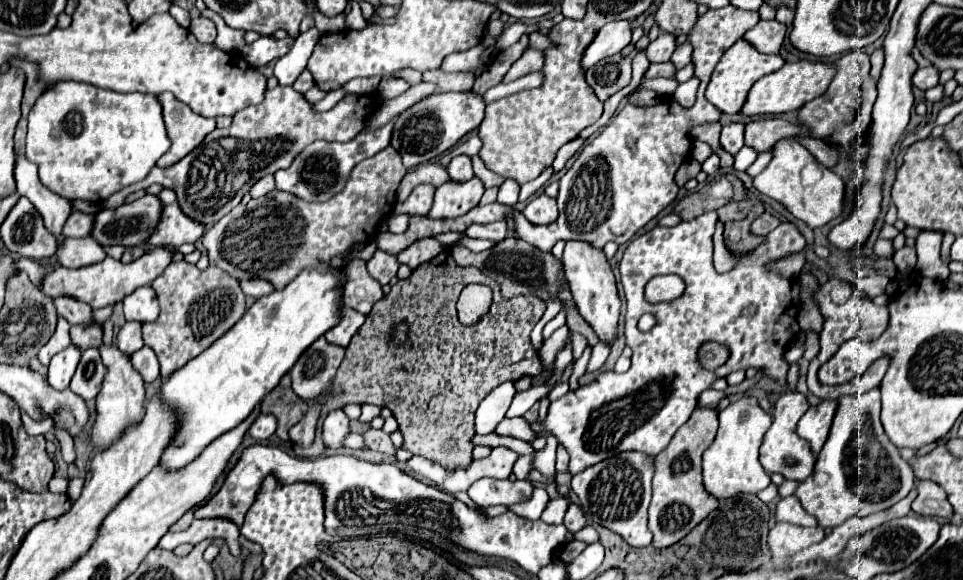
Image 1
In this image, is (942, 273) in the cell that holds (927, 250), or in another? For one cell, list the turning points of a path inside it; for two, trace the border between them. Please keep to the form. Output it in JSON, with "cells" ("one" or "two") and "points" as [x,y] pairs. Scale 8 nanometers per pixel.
{"cells":"one","points":[[931,262]]}

